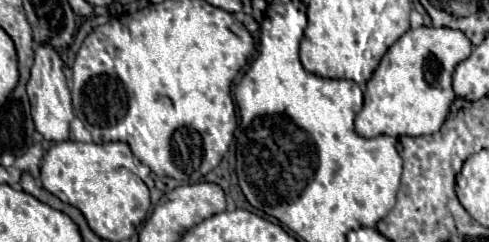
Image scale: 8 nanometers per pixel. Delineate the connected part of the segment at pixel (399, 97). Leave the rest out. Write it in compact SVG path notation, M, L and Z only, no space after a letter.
M418 27L406 31L382 57L378 69L374 71L372 79L366 85L364 93L364 107L356 115L356 133L362 137L378 137L378 135L392 135L392 137L418 137L418 135L430 135L436 133L454 101L452 91L452 73L458 63L466 61L470 57L472 43L466 39L462 31L454 31L448 27Z

